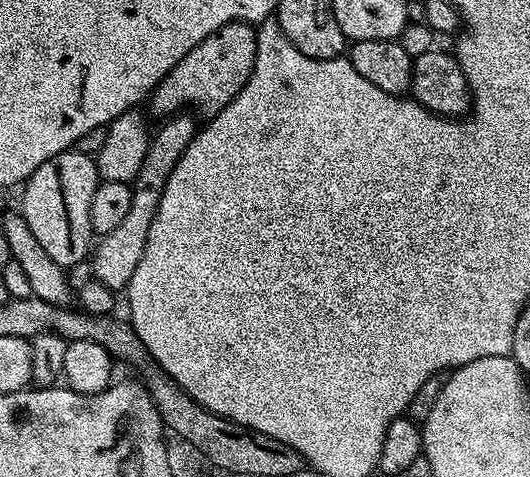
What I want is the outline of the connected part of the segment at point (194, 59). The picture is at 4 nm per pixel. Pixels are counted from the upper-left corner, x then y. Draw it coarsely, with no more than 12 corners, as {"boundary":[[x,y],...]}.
{"boundary":[[257,30],[204,37],[152,92],[165,113],[212,117],[244,89]]}

